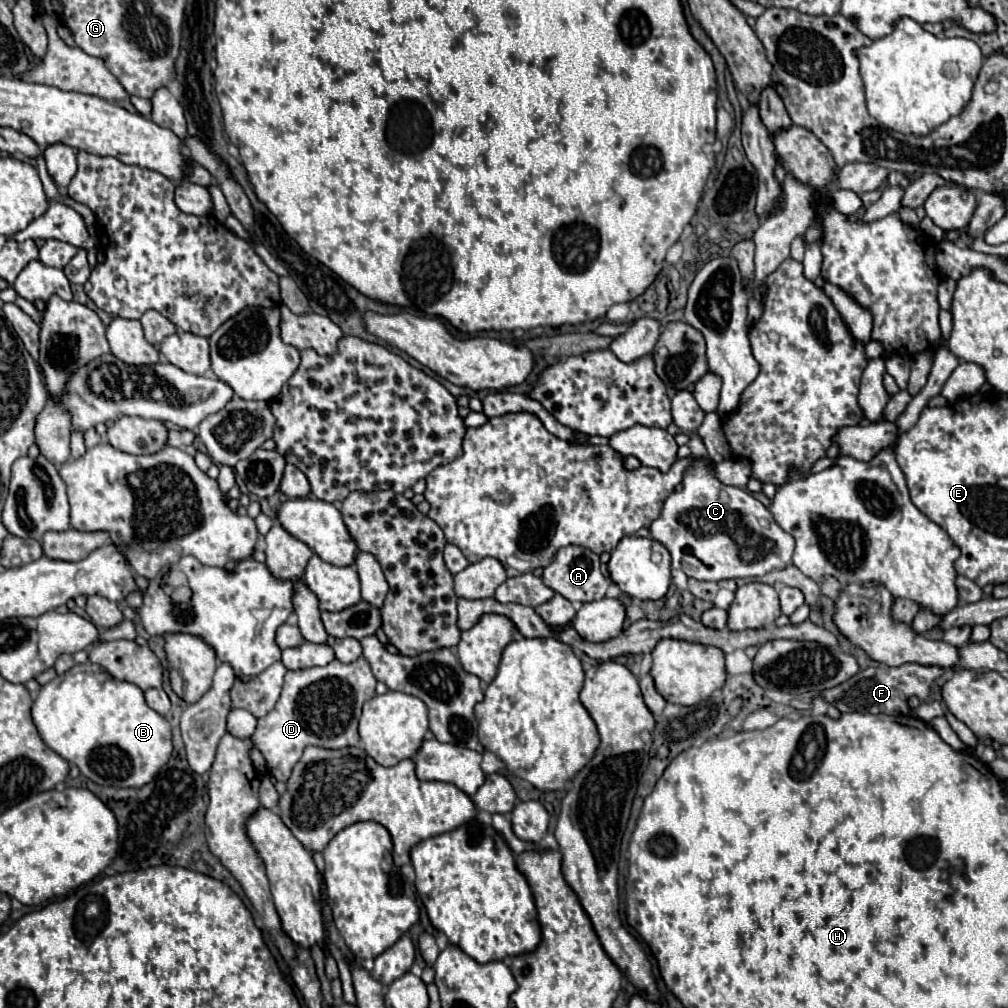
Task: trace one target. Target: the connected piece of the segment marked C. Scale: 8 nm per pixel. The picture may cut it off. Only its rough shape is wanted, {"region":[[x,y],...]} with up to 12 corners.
{"region":[[706,454],[650,524],[672,568],[764,576],[794,540]]}

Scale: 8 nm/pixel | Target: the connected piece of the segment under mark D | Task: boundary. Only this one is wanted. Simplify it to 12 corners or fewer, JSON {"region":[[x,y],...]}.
{"region":[[370,664],[290,670],[252,742],[286,782],[302,750],[360,746]]}

